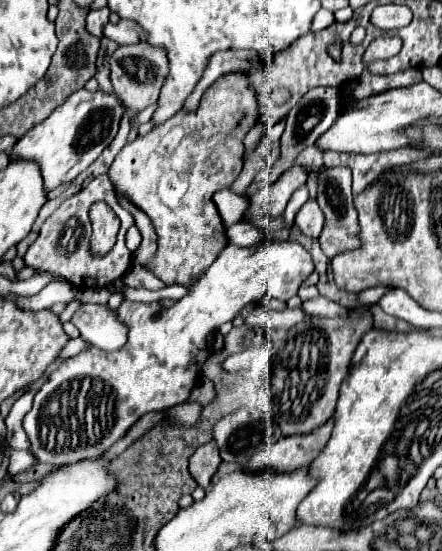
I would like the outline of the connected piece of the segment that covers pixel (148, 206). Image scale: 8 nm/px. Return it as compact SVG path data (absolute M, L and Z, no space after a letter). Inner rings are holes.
M230 72L220 76L202 96L196 110L186 112L180 110L164 124L150 130L146 136L136 138L134 142L126 144L116 160L112 162L108 176L116 188L118 194L122 194L128 202L136 204L146 216L152 220L156 234L158 234L158 252L154 260L150 260L148 268L164 280L168 286L180 284L190 288L210 266L222 248L228 244L226 228L222 224L222 218L218 214L216 204L212 202L212 194L216 190L228 188L238 172L242 170L242 156L244 156L244 138L232 138L232 136L246 136L246 132L256 124L258 120L258 94L254 92L250 78L246 72Z

